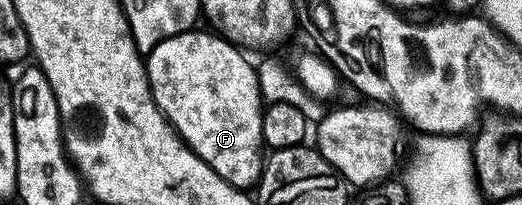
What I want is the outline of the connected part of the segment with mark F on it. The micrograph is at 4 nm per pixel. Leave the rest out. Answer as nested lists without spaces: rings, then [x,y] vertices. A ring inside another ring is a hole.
[[[202,29],[184,31],[175,37],[167,37],[167,41],[159,41],[159,45],[155,45],[155,49],[151,49],[147,52],[145,72],[149,78],[153,100],[158,109],[165,115],[165,120],[167,120],[174,130],[177,131],[177,134],[180,135],[181,140],[184,141],[198,157],[203,161],[207,161],[207,165],[211,165],[211,169],[215,169],[215,173],[219,173],[219,177],[223,177],[223,181],[227,181],[231,185],[242,189],[249,189],[261,178],[261,168],[263,166],[264,110],[259,81],[257,80],[257,69],[252,62],[249,64],[248,57],[250,58],[250,56],[246,54],[242,48],[238,47],[236,43],[230,43],[228,39],[221,38],[220,35],[214,33],[212,30],[201,30]]]

